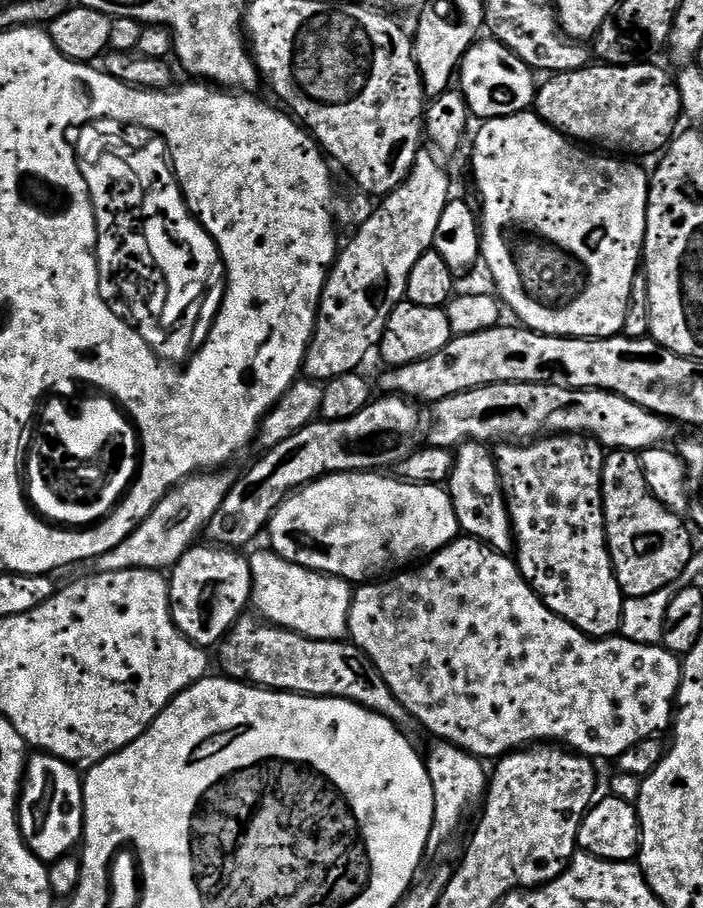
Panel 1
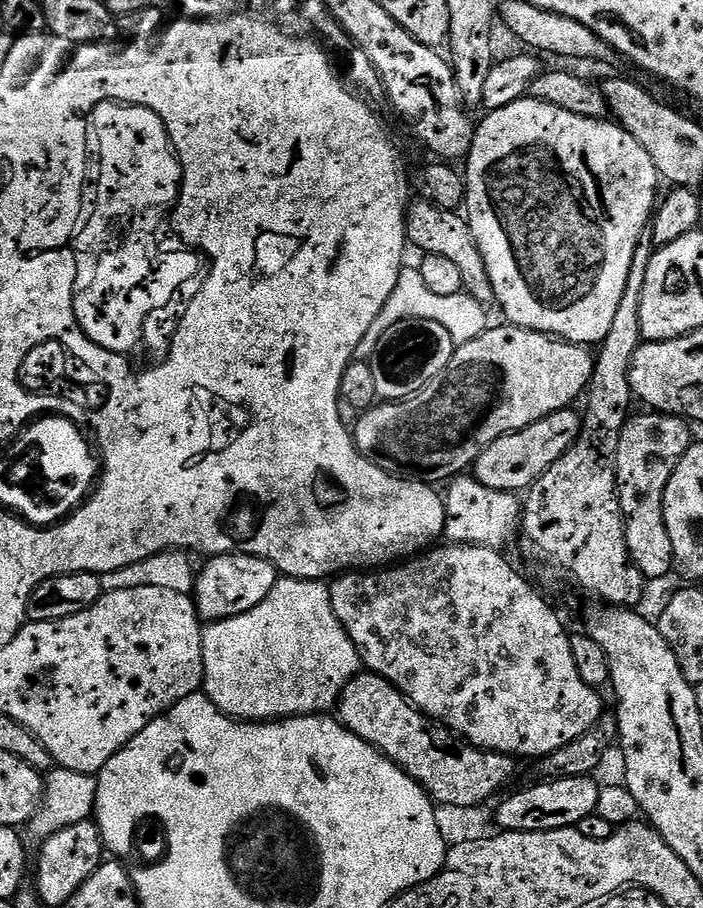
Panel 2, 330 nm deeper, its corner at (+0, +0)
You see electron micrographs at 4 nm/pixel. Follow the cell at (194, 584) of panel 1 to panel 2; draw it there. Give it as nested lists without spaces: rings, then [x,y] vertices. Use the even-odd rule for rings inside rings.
[[[213,556],[205,564],[208,565],[199,569],[194,585],[196,610],[204,622],[229,620],[231,616],[254,610],[254,606],[258,606],[258,602],[265,600],[270,590],[274,590],[278,579],[276,567],[269,560],[257,556]]]

